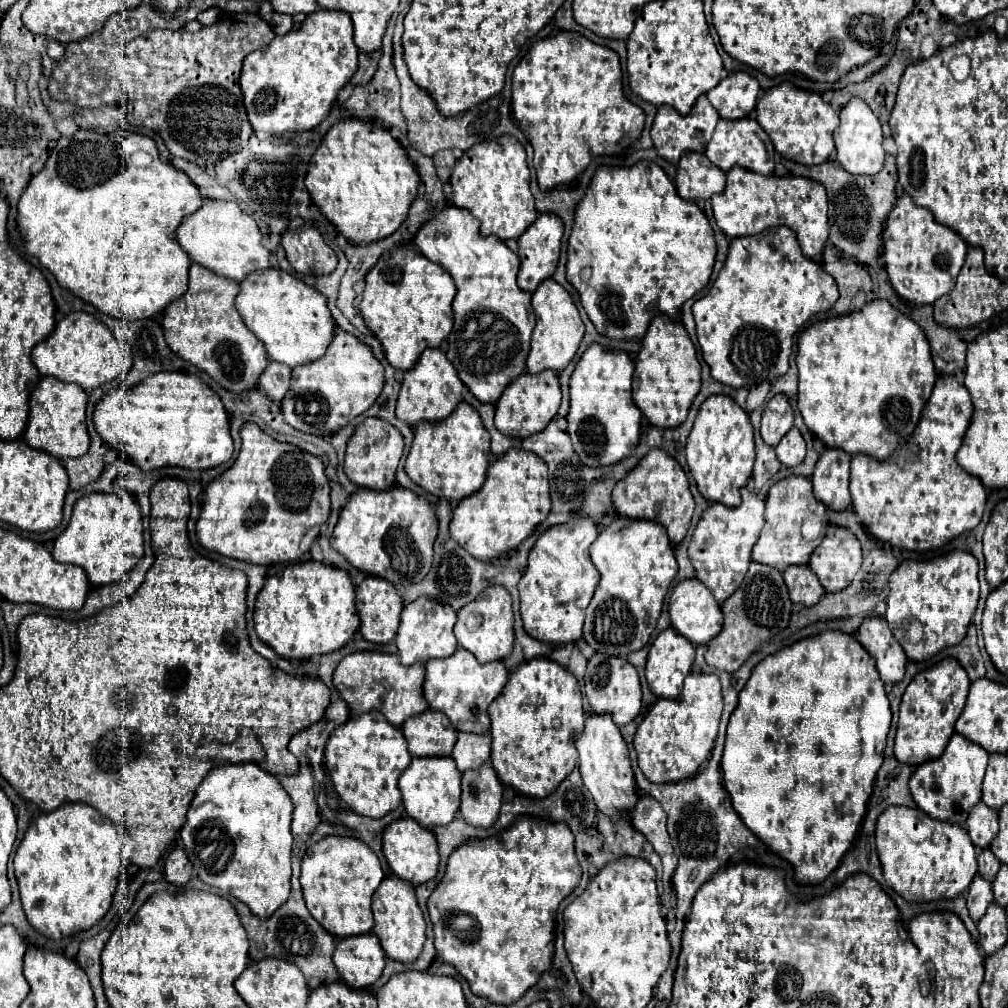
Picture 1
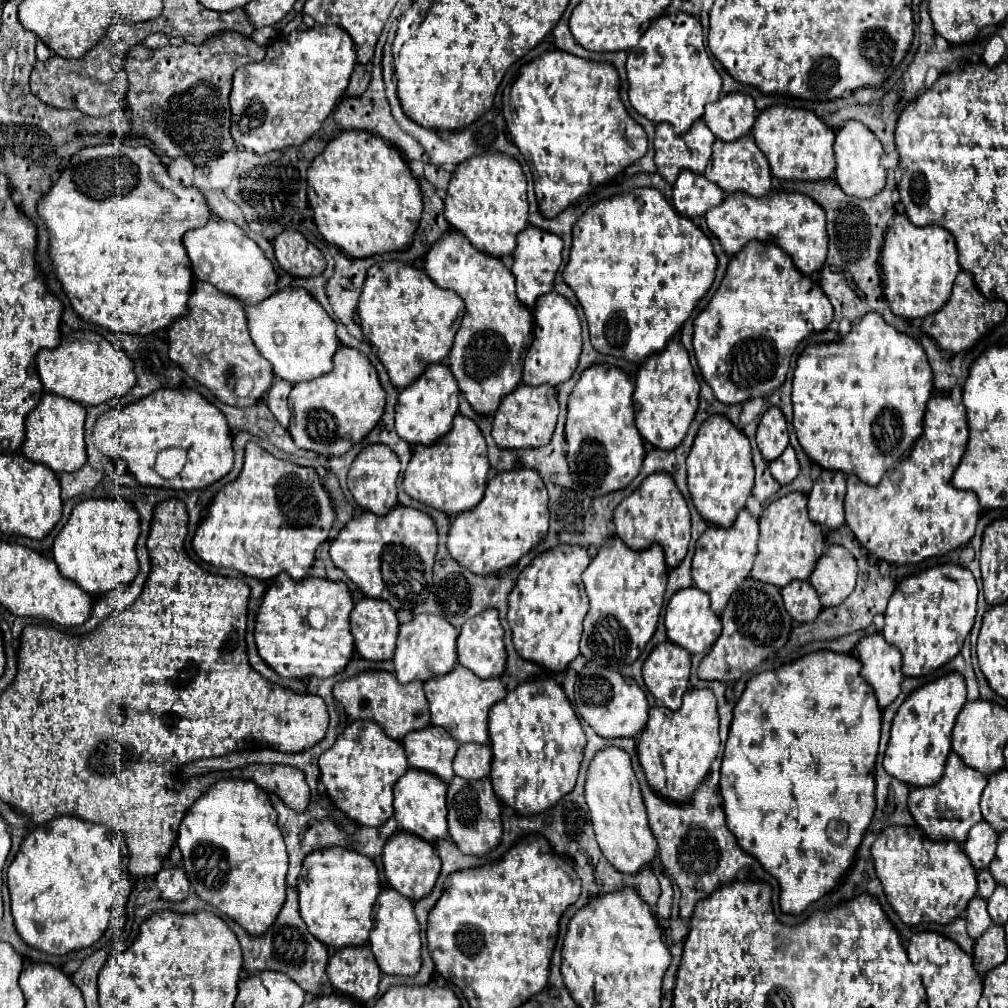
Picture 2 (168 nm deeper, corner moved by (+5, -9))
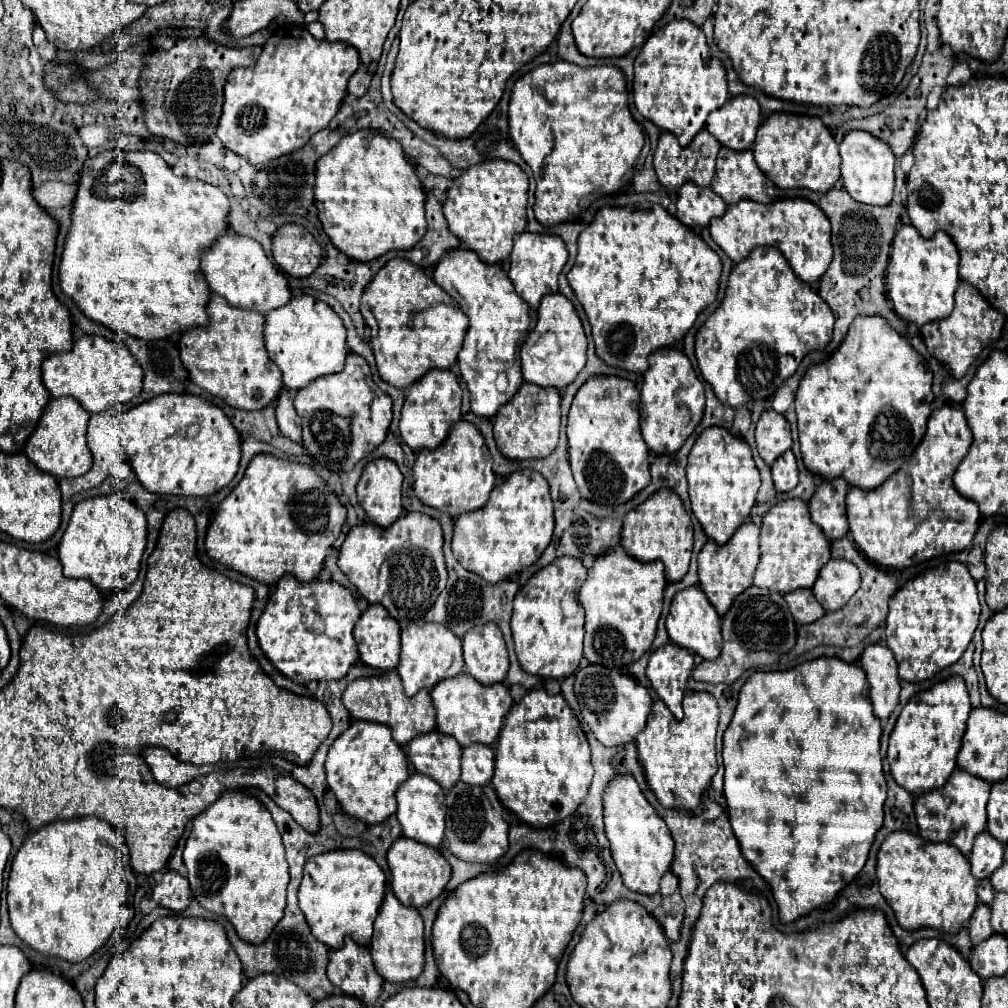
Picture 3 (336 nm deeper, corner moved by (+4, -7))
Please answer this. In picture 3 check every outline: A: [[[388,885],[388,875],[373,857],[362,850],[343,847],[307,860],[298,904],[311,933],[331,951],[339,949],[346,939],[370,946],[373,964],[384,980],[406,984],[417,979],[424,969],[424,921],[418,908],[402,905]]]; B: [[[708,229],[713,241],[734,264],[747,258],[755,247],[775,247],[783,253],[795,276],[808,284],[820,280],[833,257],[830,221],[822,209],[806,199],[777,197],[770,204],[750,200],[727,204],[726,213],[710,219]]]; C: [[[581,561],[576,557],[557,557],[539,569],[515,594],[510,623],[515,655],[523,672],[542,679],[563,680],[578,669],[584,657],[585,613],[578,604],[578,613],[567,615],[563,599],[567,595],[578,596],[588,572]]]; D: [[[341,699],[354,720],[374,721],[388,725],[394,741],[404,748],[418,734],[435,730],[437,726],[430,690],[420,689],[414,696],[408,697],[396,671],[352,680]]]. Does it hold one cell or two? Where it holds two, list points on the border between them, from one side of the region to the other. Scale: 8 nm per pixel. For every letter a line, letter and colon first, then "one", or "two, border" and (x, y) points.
A: two, border (387, 888), (374, 918), (373, 930), (369, 941), (370, 945)
B: one
C: one
D: one

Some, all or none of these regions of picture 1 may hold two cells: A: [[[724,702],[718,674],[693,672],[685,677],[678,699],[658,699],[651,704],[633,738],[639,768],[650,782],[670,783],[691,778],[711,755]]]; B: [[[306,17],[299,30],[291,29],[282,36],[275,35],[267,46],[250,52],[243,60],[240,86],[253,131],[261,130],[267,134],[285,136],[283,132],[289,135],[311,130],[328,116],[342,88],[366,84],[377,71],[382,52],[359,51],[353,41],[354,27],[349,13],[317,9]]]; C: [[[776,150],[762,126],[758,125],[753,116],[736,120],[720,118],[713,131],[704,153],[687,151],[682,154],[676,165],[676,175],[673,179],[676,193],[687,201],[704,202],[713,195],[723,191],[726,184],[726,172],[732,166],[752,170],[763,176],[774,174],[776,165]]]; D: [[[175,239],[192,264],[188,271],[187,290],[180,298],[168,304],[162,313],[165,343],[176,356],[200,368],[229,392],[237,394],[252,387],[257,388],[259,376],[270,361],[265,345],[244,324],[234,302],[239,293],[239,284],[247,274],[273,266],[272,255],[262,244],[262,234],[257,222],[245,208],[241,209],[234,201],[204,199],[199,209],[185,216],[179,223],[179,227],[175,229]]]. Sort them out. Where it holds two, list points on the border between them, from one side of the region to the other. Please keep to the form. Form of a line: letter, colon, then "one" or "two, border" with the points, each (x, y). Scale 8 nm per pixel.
A: one
B: two, border (359, 51), (357, 54), (357, 67), (349, 80), (349, 84)
C: two, border (703, 153), (714, 163), (725, 173)
D: two, border (192, 262), (200, 263), (220, 275), (235, 279), (239, 283)

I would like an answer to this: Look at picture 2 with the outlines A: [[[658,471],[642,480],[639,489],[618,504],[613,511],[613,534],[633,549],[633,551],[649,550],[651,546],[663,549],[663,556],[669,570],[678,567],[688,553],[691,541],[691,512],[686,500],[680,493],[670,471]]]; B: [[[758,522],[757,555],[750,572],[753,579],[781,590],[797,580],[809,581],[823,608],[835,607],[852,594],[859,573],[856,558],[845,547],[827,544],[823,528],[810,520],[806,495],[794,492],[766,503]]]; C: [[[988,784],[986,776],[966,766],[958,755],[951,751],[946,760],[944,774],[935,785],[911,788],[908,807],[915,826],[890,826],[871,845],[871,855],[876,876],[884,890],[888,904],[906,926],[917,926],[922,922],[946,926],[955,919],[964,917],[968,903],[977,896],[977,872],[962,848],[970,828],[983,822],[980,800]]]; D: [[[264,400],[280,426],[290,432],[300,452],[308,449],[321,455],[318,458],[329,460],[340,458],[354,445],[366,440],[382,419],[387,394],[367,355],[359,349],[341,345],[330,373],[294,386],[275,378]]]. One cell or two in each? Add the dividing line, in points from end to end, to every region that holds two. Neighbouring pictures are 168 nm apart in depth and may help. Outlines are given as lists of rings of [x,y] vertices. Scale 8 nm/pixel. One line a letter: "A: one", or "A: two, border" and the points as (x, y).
A: one
B: two, border (826, 543), (824, 552), (815, 562), (809, 580)
C: two, border (915, 826), (928, 838), (932, 838), (935, 841), (954, 841), (961, 845)
D: two, border (293, 386), (288, 396), (290, 417), (287, 428)

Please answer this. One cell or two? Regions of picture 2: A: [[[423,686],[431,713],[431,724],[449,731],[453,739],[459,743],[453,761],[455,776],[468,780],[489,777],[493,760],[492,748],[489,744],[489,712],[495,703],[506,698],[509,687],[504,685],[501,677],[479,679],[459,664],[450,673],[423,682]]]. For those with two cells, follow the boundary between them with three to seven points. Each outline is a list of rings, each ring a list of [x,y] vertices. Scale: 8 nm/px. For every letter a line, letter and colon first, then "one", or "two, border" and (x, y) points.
A: two, border (459, 744), (465, 742), (488, 744)

